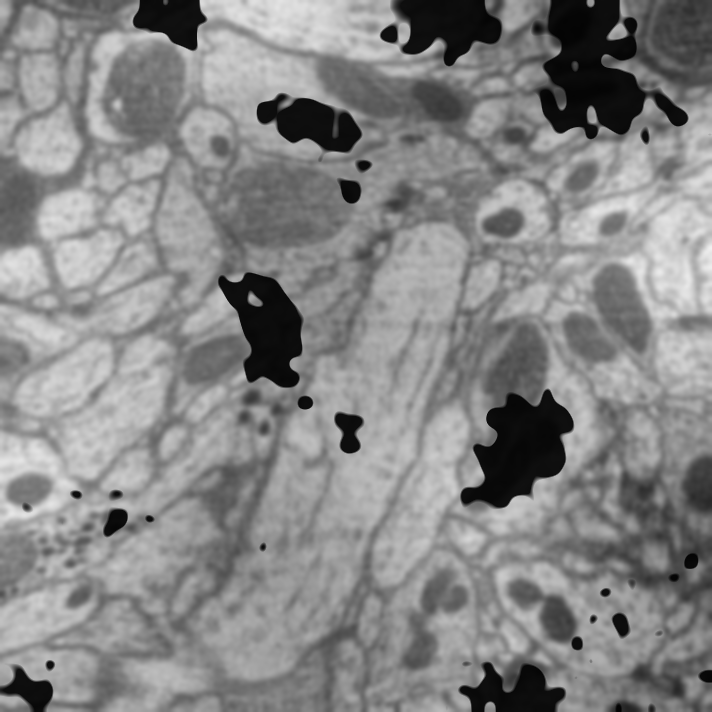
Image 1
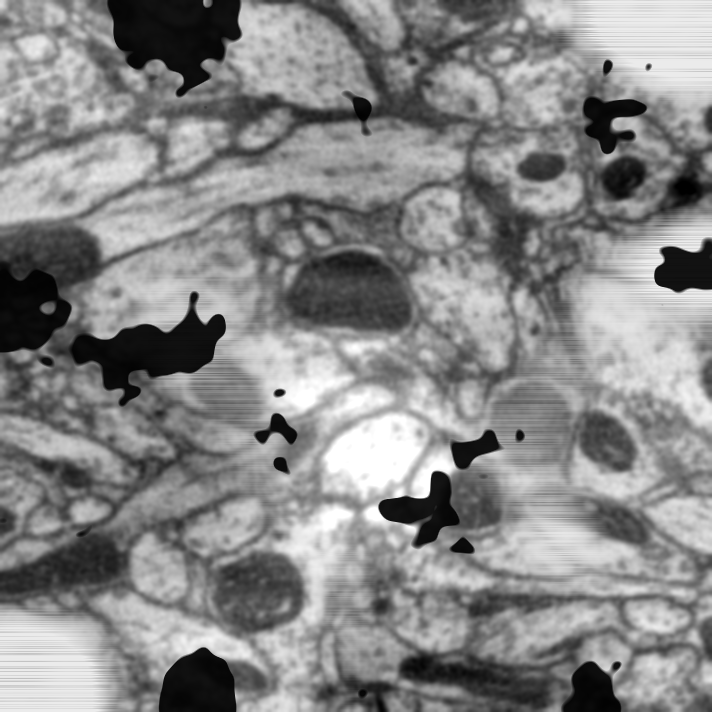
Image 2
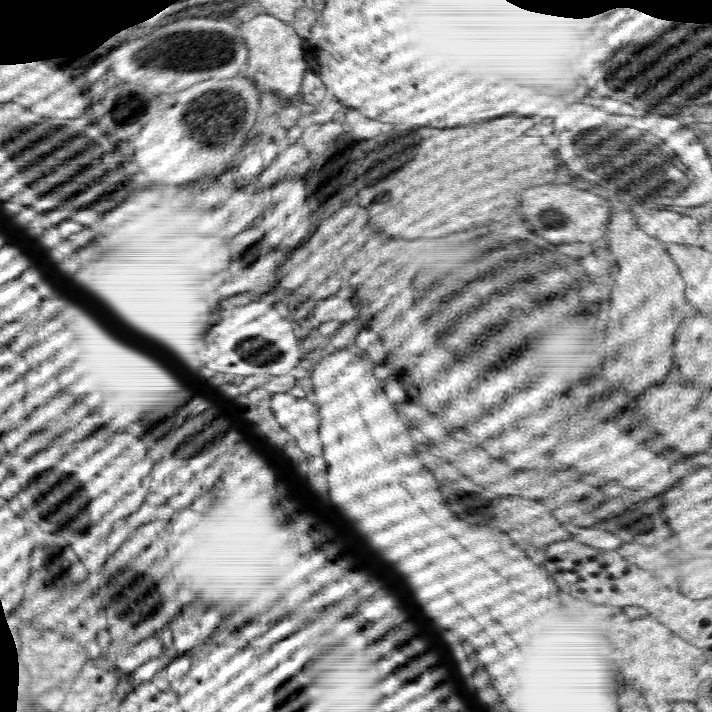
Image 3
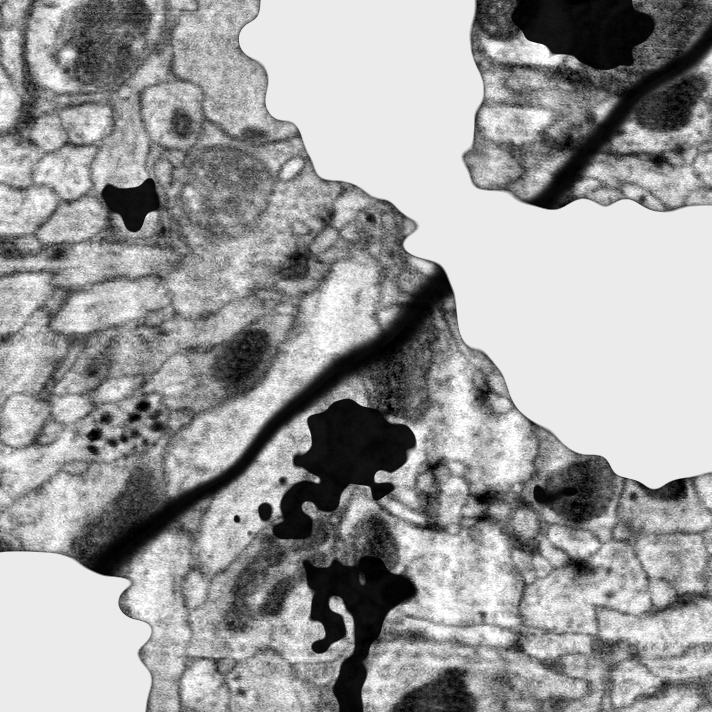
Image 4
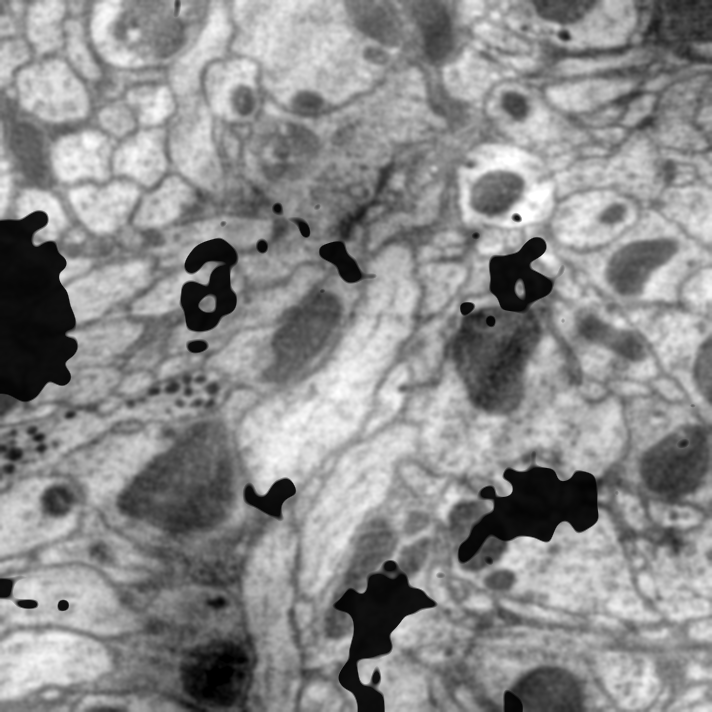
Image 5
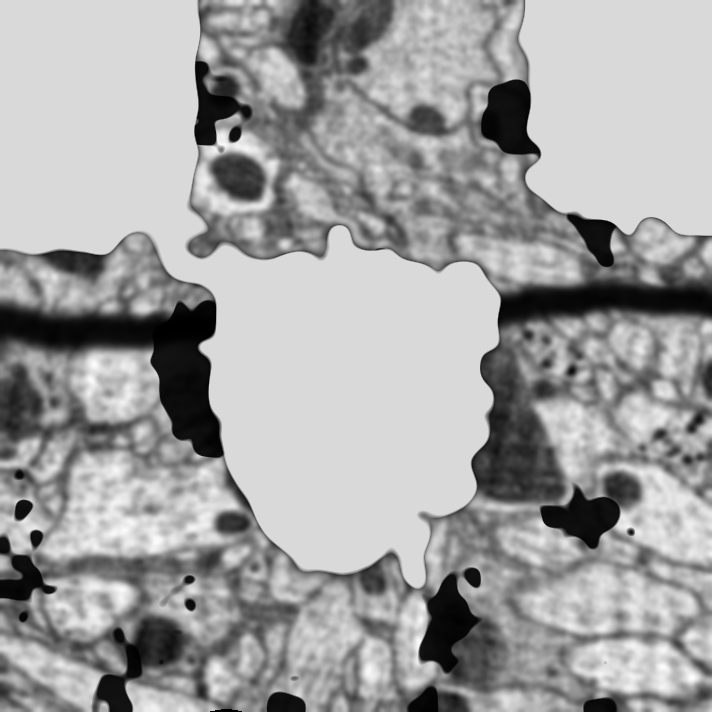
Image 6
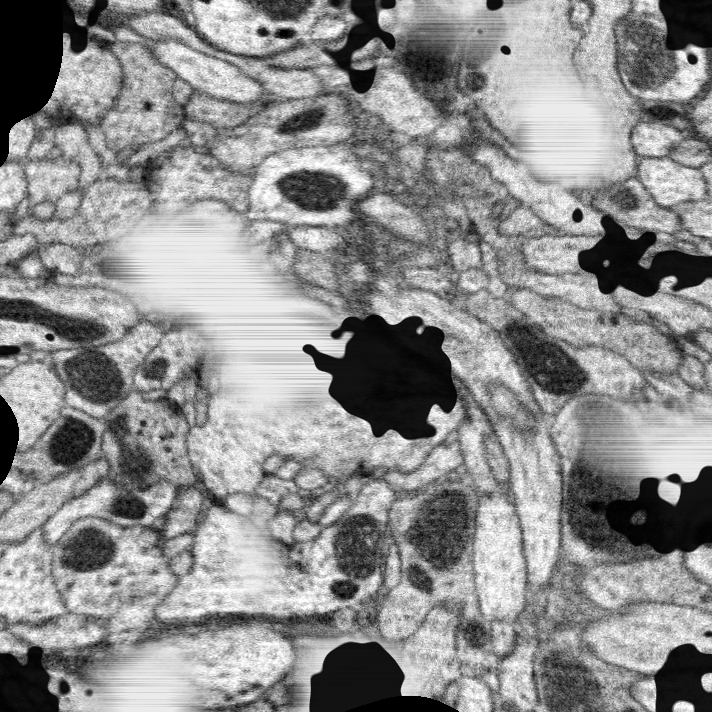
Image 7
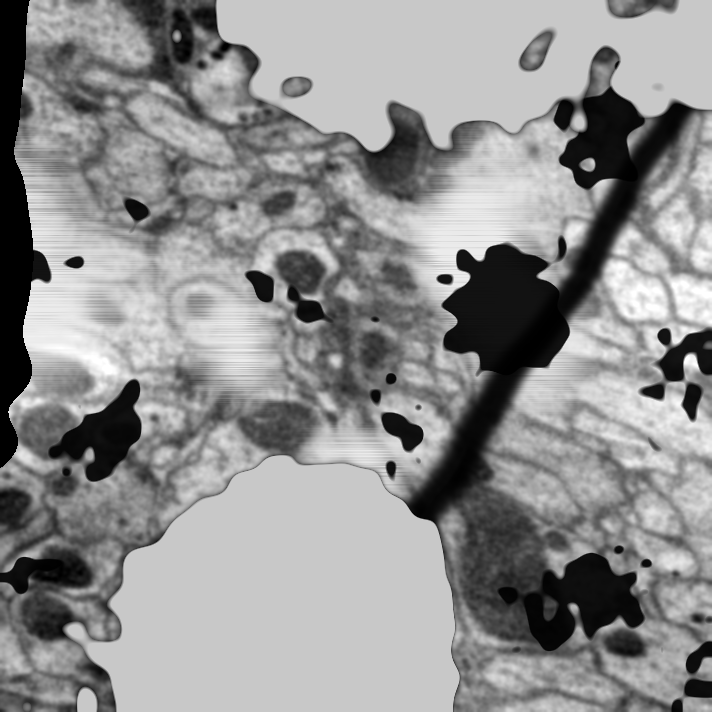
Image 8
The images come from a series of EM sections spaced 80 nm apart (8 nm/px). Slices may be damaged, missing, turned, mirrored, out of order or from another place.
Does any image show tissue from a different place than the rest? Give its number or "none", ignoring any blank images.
2

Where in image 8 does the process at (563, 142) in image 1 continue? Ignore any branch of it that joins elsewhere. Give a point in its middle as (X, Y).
(154, 115)

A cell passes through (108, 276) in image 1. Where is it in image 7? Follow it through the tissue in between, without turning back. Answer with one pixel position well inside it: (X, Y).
(627, 201)

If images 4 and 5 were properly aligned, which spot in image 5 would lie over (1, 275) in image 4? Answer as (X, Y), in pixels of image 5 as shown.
(95, 269)

